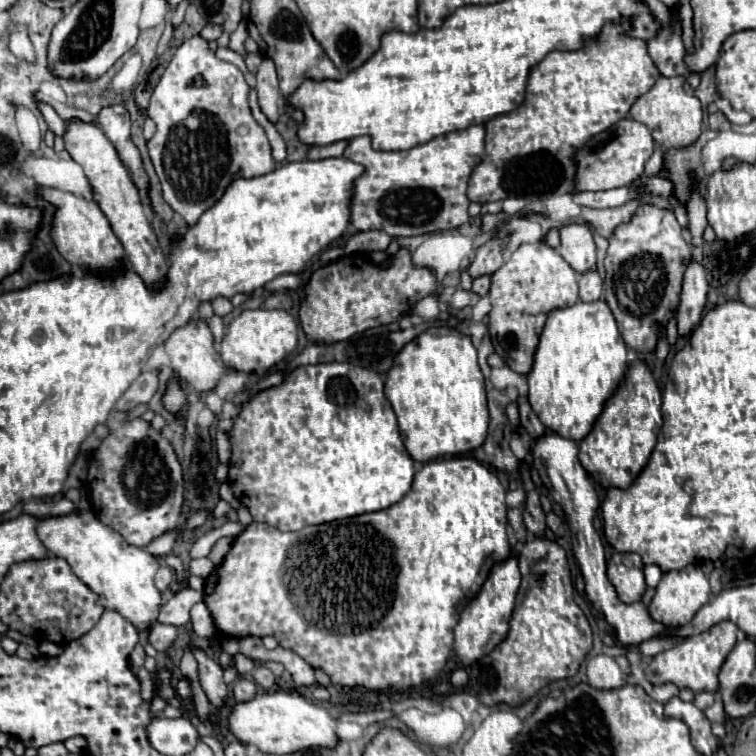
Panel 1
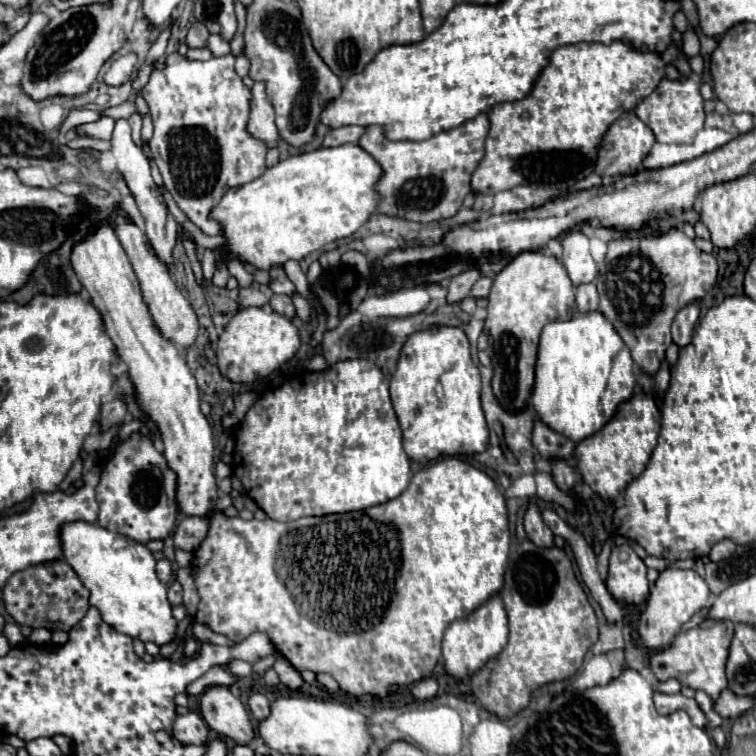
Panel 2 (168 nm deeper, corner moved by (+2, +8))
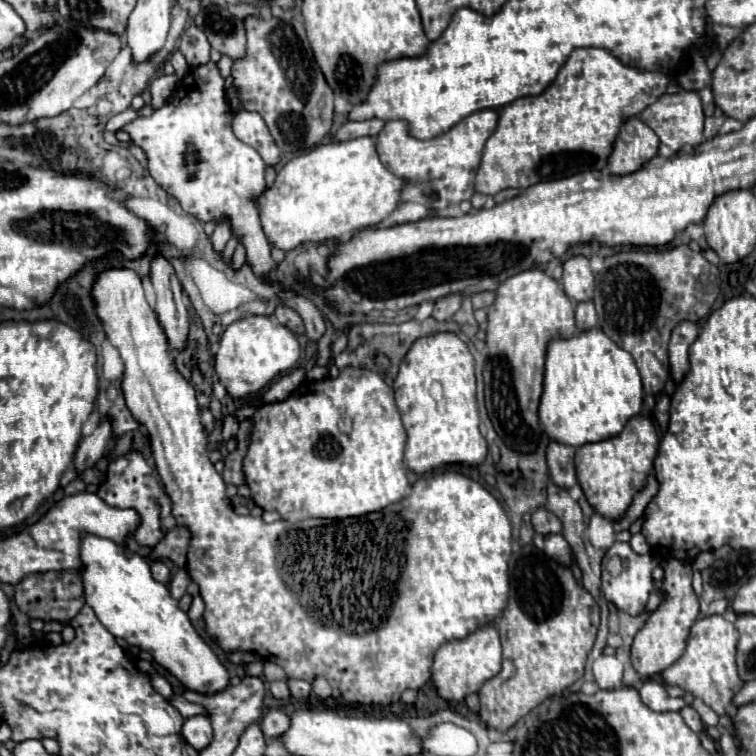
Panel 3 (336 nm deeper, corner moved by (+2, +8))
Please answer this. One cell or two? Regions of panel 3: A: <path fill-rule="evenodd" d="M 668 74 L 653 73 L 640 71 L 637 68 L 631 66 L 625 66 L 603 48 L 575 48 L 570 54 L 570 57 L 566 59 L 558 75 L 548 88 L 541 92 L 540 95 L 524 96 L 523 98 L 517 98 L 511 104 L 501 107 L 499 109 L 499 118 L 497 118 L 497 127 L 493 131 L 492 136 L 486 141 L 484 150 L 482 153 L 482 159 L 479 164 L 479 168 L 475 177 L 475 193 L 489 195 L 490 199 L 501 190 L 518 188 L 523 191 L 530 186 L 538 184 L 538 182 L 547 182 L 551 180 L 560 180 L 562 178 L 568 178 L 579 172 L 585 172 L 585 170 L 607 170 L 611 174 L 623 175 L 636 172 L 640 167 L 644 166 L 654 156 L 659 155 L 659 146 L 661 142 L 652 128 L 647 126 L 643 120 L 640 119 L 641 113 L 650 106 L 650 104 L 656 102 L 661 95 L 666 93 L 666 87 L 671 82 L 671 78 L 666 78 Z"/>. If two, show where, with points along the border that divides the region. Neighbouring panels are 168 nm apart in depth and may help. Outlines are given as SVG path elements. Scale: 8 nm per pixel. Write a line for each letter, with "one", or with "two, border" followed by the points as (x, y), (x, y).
A: two, border (639, 117), (628, 117), (621, 124), (607, 157), (606, 169)

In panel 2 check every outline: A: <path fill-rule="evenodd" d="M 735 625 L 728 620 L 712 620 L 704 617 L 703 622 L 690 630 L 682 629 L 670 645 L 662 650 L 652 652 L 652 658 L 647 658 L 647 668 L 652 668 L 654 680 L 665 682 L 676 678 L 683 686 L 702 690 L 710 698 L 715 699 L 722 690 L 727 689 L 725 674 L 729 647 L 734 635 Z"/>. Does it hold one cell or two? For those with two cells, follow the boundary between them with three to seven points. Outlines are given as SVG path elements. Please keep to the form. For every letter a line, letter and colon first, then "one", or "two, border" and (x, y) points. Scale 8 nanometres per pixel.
A: one

